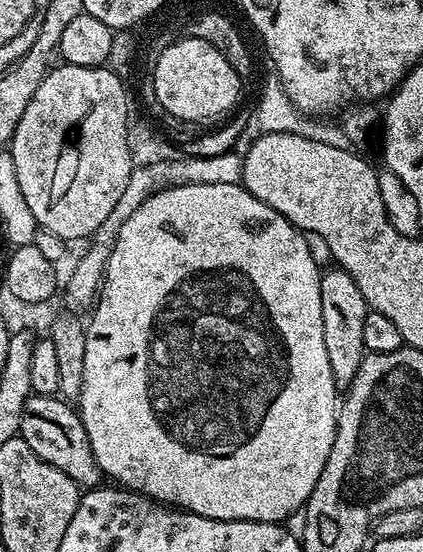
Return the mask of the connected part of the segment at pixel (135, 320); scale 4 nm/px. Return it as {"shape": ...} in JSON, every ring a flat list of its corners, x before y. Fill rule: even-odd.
{"shape":[[189,184,188,186,169,186,155,191,125,220,121,232,117,236,117,244,111,249,107,271,103,273,101,293,93,306,93,313,87,326,87,339,85,340,85,384,77,403,79,419,85,424,85,432,91,441,95,463,100,471,112,478,112,483,128,490,134,490,137,494,144,494,146,498,153,498,157,502,166,504,197,516,216,518,222,522,278,522,290,514,298,515,304,509,321,476,321,468,325,468,325,460,329,460,329,448,333,448,335,439,335,415,337,413,337,387,333,380,333,372,329,368,329,355,325,353,325,332,321,328,321,284,319,275,321,267,313,262,309,256,308,245,303,239,302,233,281,212,269,208,257,196,253,196,242,184]]}

